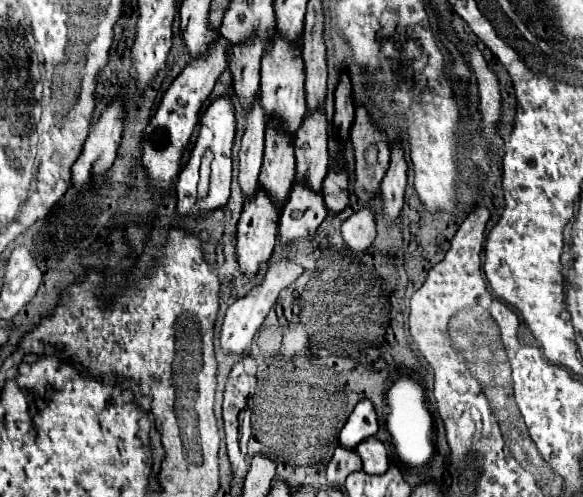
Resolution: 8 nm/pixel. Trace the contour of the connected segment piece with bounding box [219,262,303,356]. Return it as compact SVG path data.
M277 262L277 264L271 264L271 266L269 266L269 272L267 272L267 276L265 276L265 280L263 280L257 288L253 288L247 296L239 298L235 304L229 306L229 310L227 310L225 318L223 318L221 336L219 336L219 344L221 344L221 350L223 350L225 354L233 354L233 356L239 354L239 356L243 356L243 354L249 350L249 346L251 346L251 342L253 342L257 330L261 328L265 316L267 316L269 310L273 308L273 304L275 304L279 292L281 292L283 288L287 288L301 272L303 272L303 268L297 266L297 264L293 264L293 262Z

